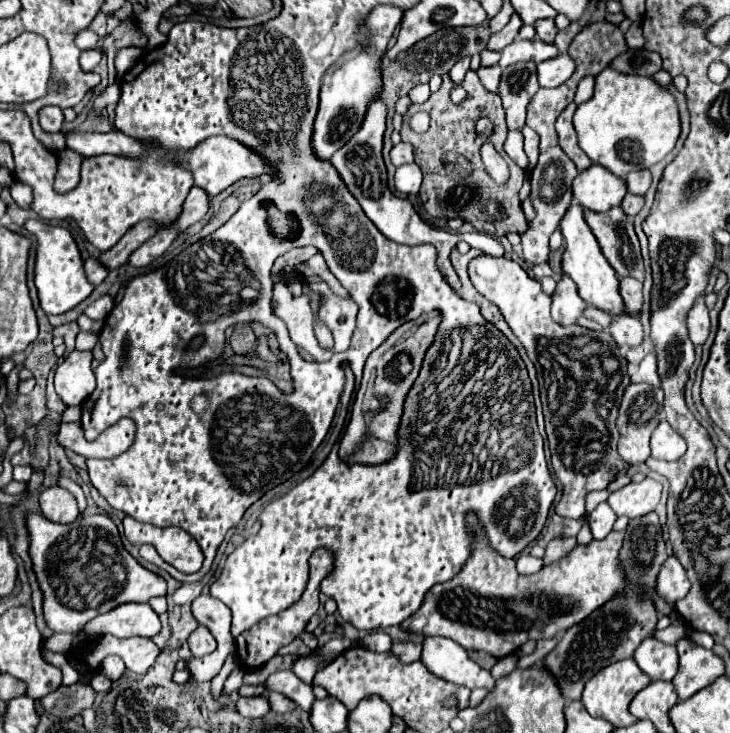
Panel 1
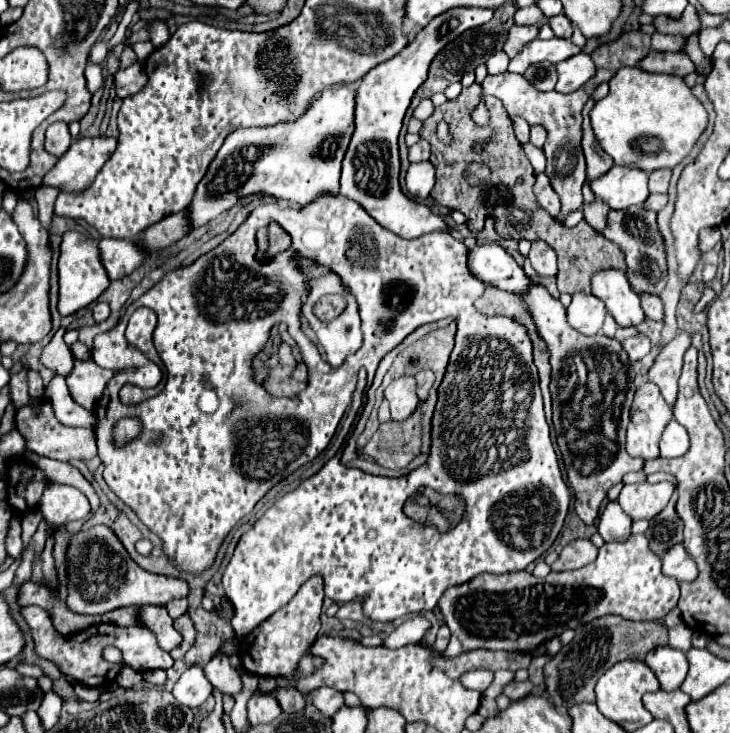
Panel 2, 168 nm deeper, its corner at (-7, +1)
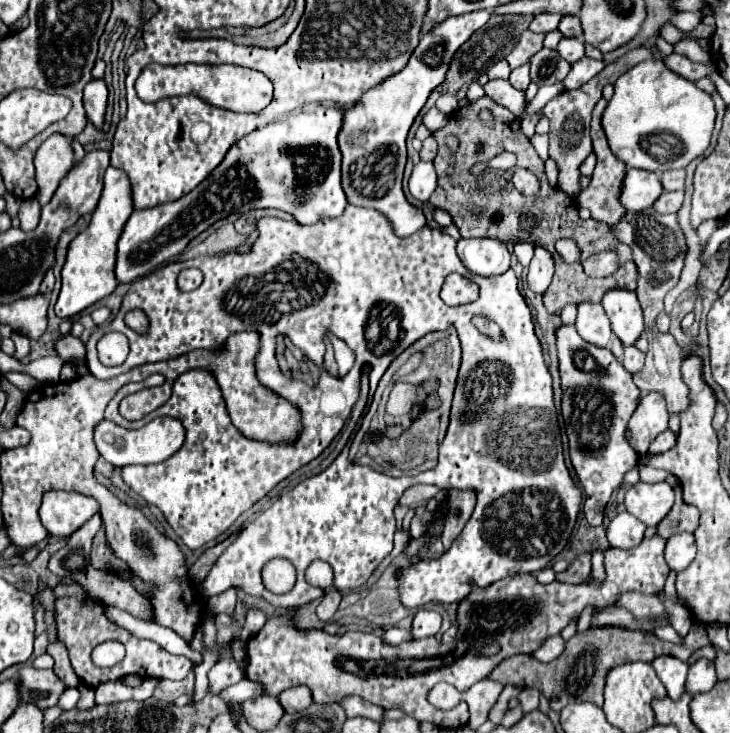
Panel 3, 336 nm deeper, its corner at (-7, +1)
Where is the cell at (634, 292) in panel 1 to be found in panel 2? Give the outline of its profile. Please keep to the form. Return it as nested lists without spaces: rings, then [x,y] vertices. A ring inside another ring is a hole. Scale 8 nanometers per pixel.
[[[642,294],[642,308],[644,308],[644,314],[648,320],[656,320],[660,322],[664,318],[664,306],[662,306],[662,300],[658,296],[652,296],[652,294]]]

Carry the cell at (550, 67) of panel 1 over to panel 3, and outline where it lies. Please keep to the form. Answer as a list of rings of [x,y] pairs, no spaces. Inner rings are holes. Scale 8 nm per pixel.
[[[580,58],[578,62],[572,64],[568,76],[562,80],[564,90],[576,90],[580,86],[584,86],[590,78],[594,78],[600,70],[604,68],[602,60],[594,60],[594,58]]]

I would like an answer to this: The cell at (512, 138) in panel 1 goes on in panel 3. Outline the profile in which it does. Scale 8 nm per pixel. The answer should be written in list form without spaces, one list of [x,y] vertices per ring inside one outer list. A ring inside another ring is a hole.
[[[534,134],[534,136],[530,138],[530,142],[532,142],[534,150],[538,152],[538,156],[540,156],[542,160],[548,160],[548,134],[544,134],[544,136]]]

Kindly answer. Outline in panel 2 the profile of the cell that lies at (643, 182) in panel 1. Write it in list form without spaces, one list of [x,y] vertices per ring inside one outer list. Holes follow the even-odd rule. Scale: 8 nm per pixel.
[[[654,170],[650,174],[650,192],[660,192],[660,194],[666,194],[668,192],[668,186],[670,186],[670,178],[672,178],[672,170]]]

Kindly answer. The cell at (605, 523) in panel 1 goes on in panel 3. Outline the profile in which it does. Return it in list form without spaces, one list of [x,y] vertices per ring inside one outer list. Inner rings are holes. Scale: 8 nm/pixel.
[[[620,512],[610,520],[606,528],[606,536],[610,546],[614,548],[634,548],[642,542],[646,526],[634,518],[630,512]]]

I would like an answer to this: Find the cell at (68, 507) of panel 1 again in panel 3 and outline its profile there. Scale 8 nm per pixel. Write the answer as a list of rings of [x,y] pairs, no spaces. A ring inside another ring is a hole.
[[[48,492],[44,494],[40,518],[52,536],[74,534],[92,514],[98,512],[98,502],[78,492]]]

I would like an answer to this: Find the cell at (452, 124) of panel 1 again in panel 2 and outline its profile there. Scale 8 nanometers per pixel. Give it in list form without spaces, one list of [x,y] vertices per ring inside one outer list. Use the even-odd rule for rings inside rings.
[[[472,84],[470,88],[464,88],[462,94],[456,100],[448,100],[446,104],[438,106],[434,114],[424,122],[424,128],[420,132],[424,140],[432,144],[432,156],[430,162],[436,168],[436,186],[432,190],[432,198],[450,208],[450,210],[460,210],[466,216],[466,226],[472,232],[480,232],[484,228],[484,220],[488,216],[494,218],[494,228],[502,238],[512,238],[512,240],[544,240],[548,246],[552,246],[558,254],[558,290],[560,294],[576,294],[576,292],[590,292],[590,280],[592,274],[600,270],[610,270],[610,268],[620,268],[626,270],[624,262],[624,252],[614,244],[608,242],[600,232],[592,230],[588,222],[580,222],[578,228],[566,228],[562,222],[552,218],[536,200],[532,186],[534,186],[534,170],[530,166],[530,160],[526,158],[520,142],[514,136],[512,130],[512,120],[502,106],[502,102],[494,96],[484,96],[482,86]],[[480,96],[484,104],[490,110],[490,126],[480,128],[472,122],[470,112],[478,106]],[[440,120],[446,120],[450,126],[452,142],[444,146],[436,138],[436,126]],[[486,130],[486,132],[484,132]],[[484,140],[486,150],[476,154],[472,144]],[[522,176],[522,184],[518,186],[516,180]]]

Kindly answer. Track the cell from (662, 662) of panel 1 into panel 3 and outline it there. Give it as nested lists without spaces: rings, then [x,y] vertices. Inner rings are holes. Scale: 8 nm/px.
[[[658,656],[652,662],[658,678],[662,680],[662,684],[668,690],[668,696],[672,700],[680,698],[680,694],[684,694],[684,682],[686,682],[686,672],[688,672],[688,664],[674,658],[674,656]]]

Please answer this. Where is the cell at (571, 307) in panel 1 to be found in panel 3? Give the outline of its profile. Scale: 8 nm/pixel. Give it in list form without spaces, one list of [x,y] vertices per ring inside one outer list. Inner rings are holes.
[[[582,302],[578,306],[576,330],[586,342],[596,344],[596,346],[608,346],[612,330],[610,330],[610,322],[602,304]]]

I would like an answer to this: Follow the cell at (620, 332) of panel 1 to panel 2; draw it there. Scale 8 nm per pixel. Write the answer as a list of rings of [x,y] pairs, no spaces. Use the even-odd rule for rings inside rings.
[[[640,334],[636,338],[626,338],[622,342],[622,346],[624,346],[624,350],[626,350],[626,354],[628,354],[628,358],[630,358],[632,364],[638,364],[650,352],[650,348],[652,348],[650,338],[644,336],[644,334]]]

